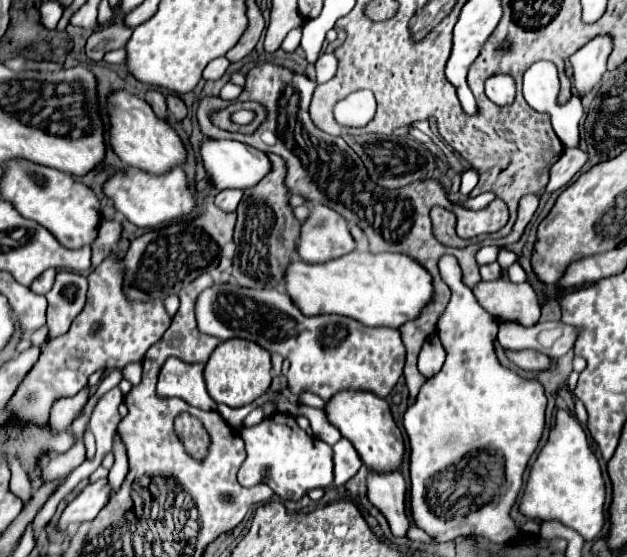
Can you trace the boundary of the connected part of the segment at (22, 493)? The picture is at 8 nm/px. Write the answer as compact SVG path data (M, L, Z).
M6 454L6 460L8 460L8 468L10 468L10 472L12 472L12 492L14 492L18 498L22 498L24 502L30 500L30 496L32 496L32 492L30 492L30 482L26 480L26 470L22 468L20 460L18 460L16 456L12 456L12 454Z

